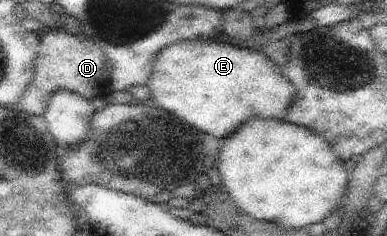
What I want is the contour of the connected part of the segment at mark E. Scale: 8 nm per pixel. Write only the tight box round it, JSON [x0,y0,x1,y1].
[147,40,296,140]

